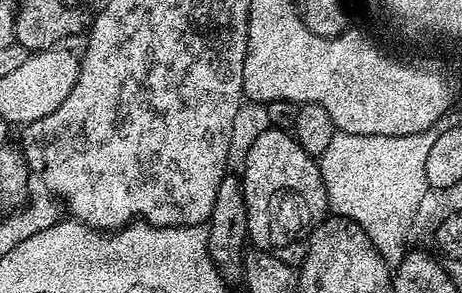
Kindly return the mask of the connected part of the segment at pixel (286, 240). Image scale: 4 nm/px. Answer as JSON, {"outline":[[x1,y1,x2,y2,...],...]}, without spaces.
{"outline":[[263,128,263,131,251,142,247,155,243,158,243,195,247,209,247,237,256,251,264,254,275,254,287,250,295,242,295,237,303,230,307,217,314,208,317,213,326,215,329,207,323,177,319,171,318,161,295,139,294,133,274,128]]}

